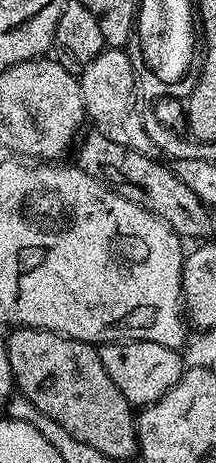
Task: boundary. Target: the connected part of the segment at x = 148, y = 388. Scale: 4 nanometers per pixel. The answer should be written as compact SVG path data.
M103 342L100 343L98 356L112 383L134 408L151 406L160 400L166 392L175 388L187 369L184 357L174 347L154 342Z

